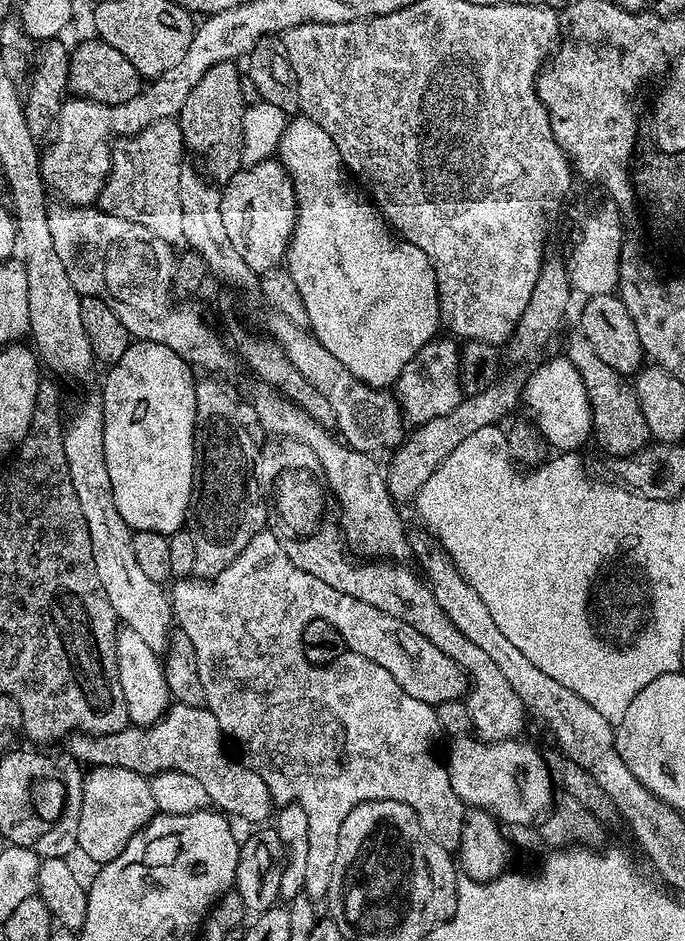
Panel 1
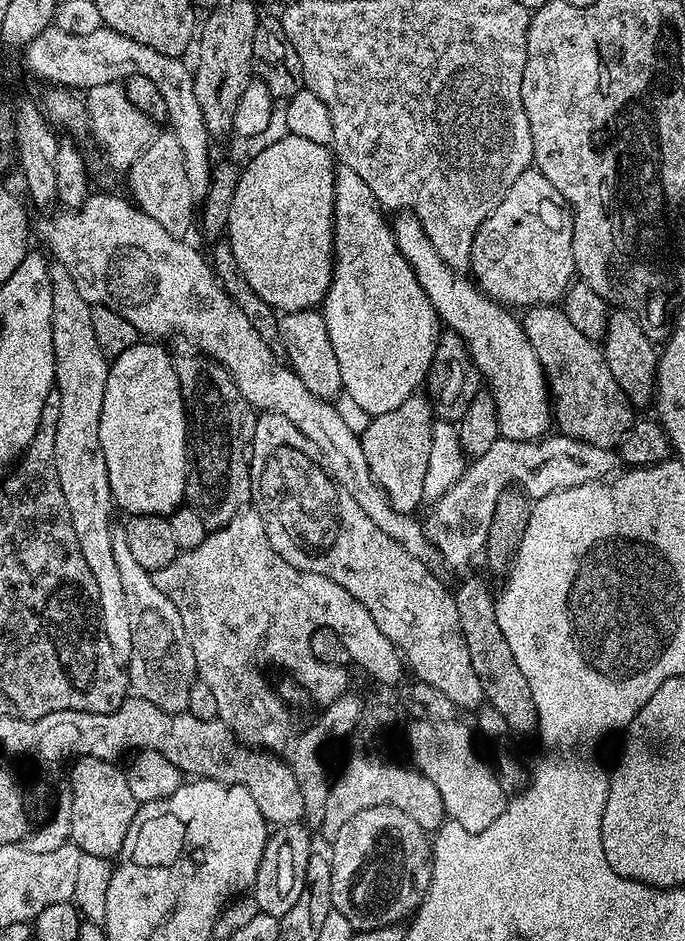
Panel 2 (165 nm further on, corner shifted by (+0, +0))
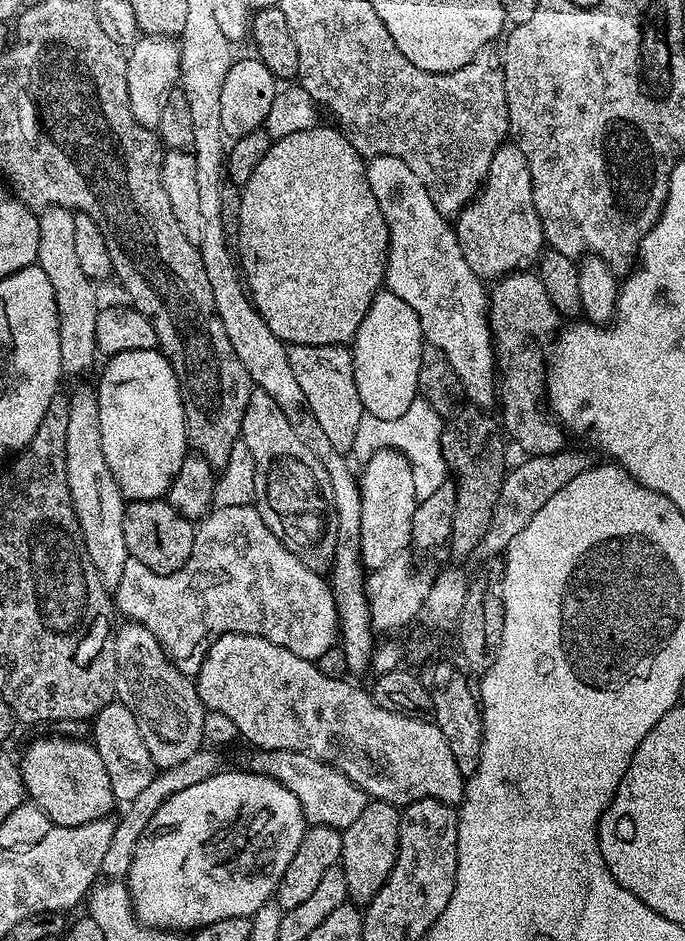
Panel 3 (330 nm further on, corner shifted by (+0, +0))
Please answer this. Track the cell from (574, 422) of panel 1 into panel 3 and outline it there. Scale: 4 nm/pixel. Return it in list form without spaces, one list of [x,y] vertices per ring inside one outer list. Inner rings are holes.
[[[374,156],[367,161],[367,166],[370,190],[374,190],[374,198],[378,198],[378,210],[382,210],[382,218],[388,227],[388,254],[384,270],[384,284],[387,291],[398,294],[398,298],[402,298],[402,302],[406,302],[410,306],[410,310],[414,310],[414,314],[418,314],[418,322],[422,326],[425,341],[435,346],[435,348],[441,348],[446,354],[450,366],[454,366],[454,374],[458,374],[463,399],[469,405],[477,408],[491,409],[498,400],[498,365],[496,363],[496,346],[492,339],[492,329],[488,327],[488,292],[486,291],[485,281],[476,276],[474,270],[470,270],[470,266],[466,266],[466,258],[462,258],[462,250],[458,246],[455,227],[450,223],[449,217],[438,214],[438,206],[434,206],[434,202],[430,202],[430,194],[426,194],[426,186],[422,186],[422,182],[418,182],[418,174],[414,174],[414,170],[410,170],[410,166],[406,166],[406,162],[402,158]]]

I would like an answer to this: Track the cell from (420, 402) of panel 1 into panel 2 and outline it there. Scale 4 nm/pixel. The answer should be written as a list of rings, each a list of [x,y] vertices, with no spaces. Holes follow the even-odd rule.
[[[417,394],[406,398],[398,410],[371,417],[368,429],[360,437],[372,479],[388,497],[388,505],[395,512],[412,514],[420,503],[425,503],[426,466],[430,462],[433,423],[432,401],[427,395]]]

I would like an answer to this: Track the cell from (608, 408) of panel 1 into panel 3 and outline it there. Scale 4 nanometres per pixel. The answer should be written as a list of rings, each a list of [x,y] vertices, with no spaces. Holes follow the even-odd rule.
[[[532,270],[512,272],[509,276],[499,277],[488,292],[488,327],[492,329],[492,339],[496,346],[498,365],[498,411],[505,433],[529,457],[553,455],[566,448],[563,427],[546,411],[546,353],[561,327],[562,317],[556,311],[546,286],[542,286],[539,275]]]

